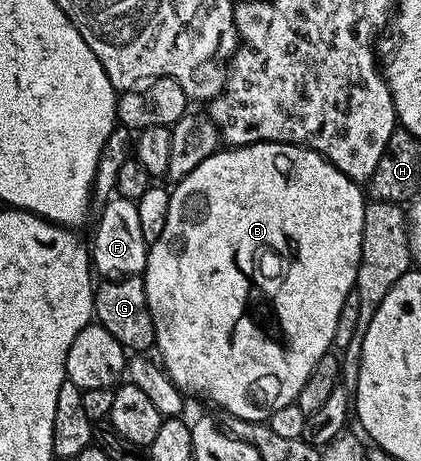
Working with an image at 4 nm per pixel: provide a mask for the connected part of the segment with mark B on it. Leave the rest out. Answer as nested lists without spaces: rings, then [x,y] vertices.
[[[252,143],[246,147],[229,147],[228,149],[218,149],[214,155],[207,157],[207,161],[195,165],[187,177],[183,177],[178,183],[172,184],[169,193],[169,204],[167,205],[167,222],[163,225],[163,233],[159,236],[159,241],[149,244],[149,256],[147,265],[143,272],[145,288],[147,289],[147,305],[151,309],[151,317],[155,325],[155,351],[159,356],[159,362],[164,367],[165,372],[171,377],[171,381],[186,396],[198,395],[201,399],[206,399],[209,403],[214,403],[217,409],[229,411],[235,417],[255,421],[256,423],[266,422],[277,409],[297,402],[299,393],[303,385],[307,385],[307,377],[311,377],[311,369],[319,365],[319,361],[324,355],[330,354],[335,337],[335,325],[339,325],[339,313],[343,313],[343,305],[347,297],[354,294],[356,285],[356,271],[359,269],[361,246],[363,245],[363,223],[364,211],[367,204],[367,195],[362,184],[356,183],[351,177],[347,177],[331,161],[327,161],[310,147],[296,147],[294,143]]]

